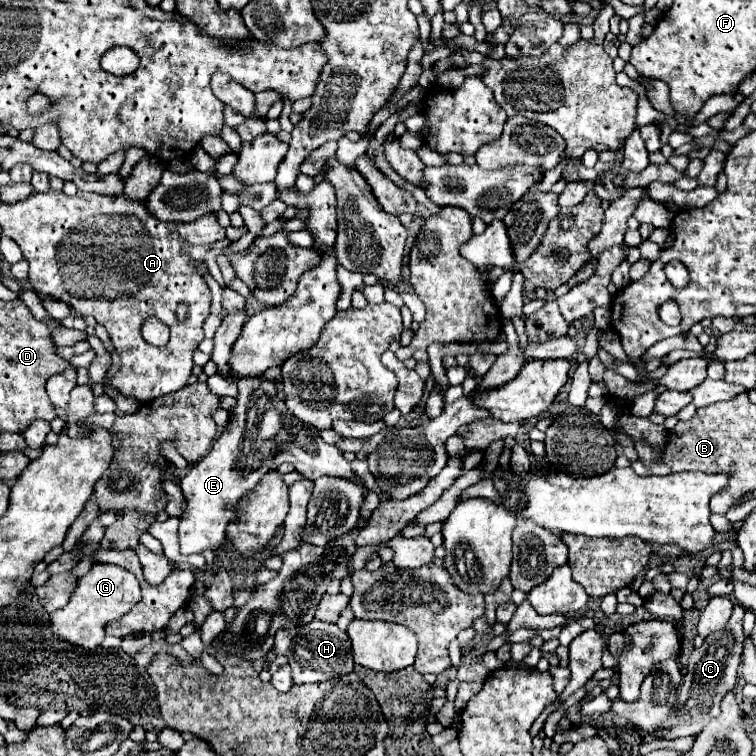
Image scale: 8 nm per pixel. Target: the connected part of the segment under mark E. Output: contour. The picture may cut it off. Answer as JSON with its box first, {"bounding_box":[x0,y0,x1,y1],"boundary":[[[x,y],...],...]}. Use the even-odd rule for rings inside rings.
{"bounding_box":[178,376,364,554],"boundary":[[[244,376],[238,378],[236,384],[236,406],[230,410],[226,428],[212,450],[180,480],[180,488],[188,500],[178,530],[182,554],[200,554],[202,550],[216,550],[222,546],[226,526],[236,518],[240,496],[252,490],[266,472],[276,470],[276,466],[284,462],[292,462],[308,480],[334,476],[364,486],[336,446],[326,444],[318,436],[318,430],[296,420],[288,412],[286,404],[278,400],[278,390],[272,380],[266,380],[264,376]]]}

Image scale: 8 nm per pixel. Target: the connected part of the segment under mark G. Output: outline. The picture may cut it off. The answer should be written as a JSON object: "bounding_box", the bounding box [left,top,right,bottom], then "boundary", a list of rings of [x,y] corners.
{"bounding_box":[50,564,142,652],"boundary":[[[94,564],[88,574],[84,574],[82,578],[78,578],[76,588],[70,596],[70,602],[52,612],[50,614],[50,626],[52,626],[52,634],[72,646],[80,646],[86,652],[92,652],[100,646],[100,642],[104,640],[106,632],[104,632],[104,624],[112,622],[116,618],[120,618],[122,614],[126,614],[128,610],[134,608],[134,604],[138,604],[142,598],[140,594],[140,584],[136,580],[134,574],[130,574],[128,570],[114,566],[114,564]]]}

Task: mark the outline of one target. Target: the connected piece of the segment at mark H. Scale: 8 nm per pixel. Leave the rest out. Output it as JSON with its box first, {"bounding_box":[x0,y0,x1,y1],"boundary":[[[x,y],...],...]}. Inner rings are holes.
{"bounding_box":[274,620,354,684],"boundary":[[[312,620],[310,624],[304,624],[300,628],[280,630],[276,634],[274,650],[278,654],[284,654],[290,658],[294,684],[306,684],[306,682],[316,684],[316,682],[334,680],[344,674],[350,674],[354,668],[348,634],[344,630],[340,630],[336,624],[328,624],[328,622],[320,622],[320,620]]]}

